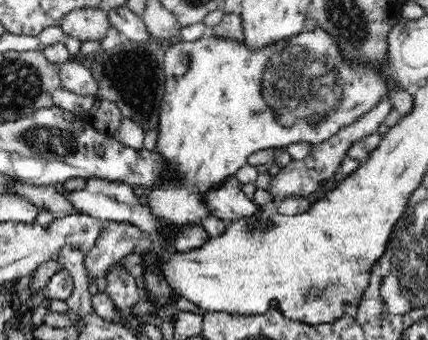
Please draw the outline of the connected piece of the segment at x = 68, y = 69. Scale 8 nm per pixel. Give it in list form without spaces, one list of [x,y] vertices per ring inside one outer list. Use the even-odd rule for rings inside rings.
[[[67,61],[58,65],[56,71],[61,87],[79,95],[91,95],[100,98],[97,79],[93,77],[89,67],[80,61]]]

